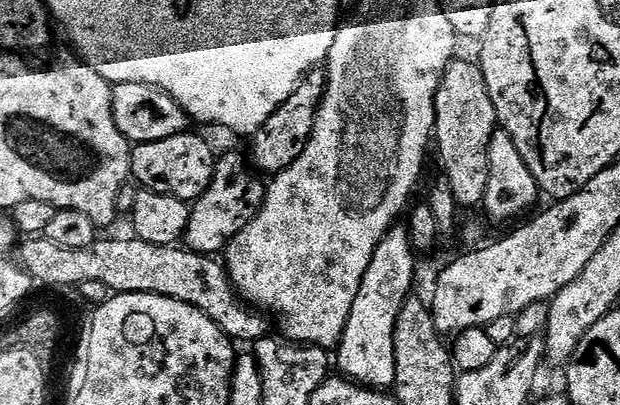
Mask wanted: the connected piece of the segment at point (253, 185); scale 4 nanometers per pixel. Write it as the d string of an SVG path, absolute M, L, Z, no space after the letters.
M227 153L224 157L222 154L215 163L213 183L205 191L203 198L191 205L186 248L202 257L222 254L227 244L241 231L245 231L245 227L249 227L249 223L253 223L253 219L261 211L267 191L264 182L261 183L258 179L260 180L244 154L243 157L239 153Z

